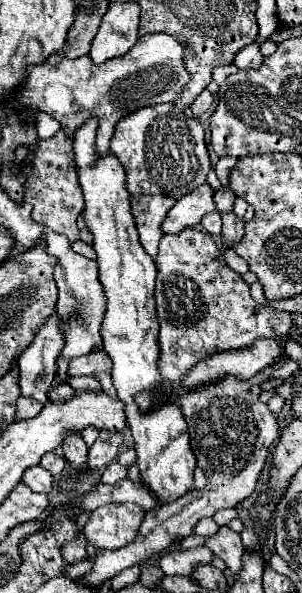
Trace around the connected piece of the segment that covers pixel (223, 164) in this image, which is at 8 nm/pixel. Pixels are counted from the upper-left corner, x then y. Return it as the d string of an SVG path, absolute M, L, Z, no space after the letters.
M226 156L219 159L214 167L216 174L223 187L229 186L230 171L236 165L238 158L232 156Z

